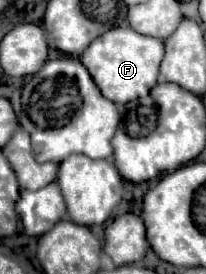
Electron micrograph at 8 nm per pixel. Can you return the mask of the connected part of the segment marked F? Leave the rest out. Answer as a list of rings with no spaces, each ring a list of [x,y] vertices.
[[[110,28],[104,36],[98,36],[80,56],[82,64],[92,74],[104,98],[126,104],[140,96],[146,96],[158,80],[158,66],[164,56],[164,42],[154,36],[144,36],[132,28]]]

